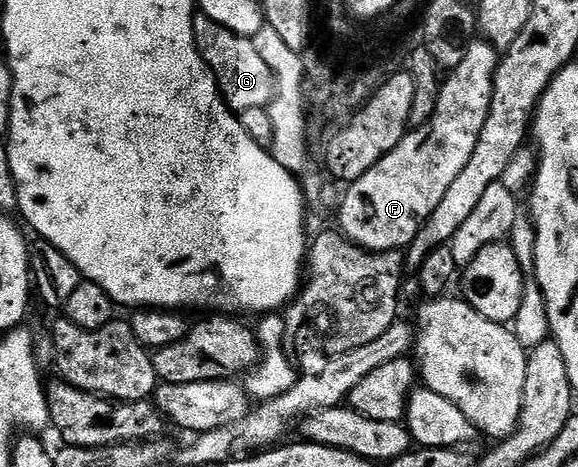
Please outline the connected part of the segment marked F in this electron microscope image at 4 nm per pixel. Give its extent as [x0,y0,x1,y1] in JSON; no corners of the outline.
[338,39,497,253]

